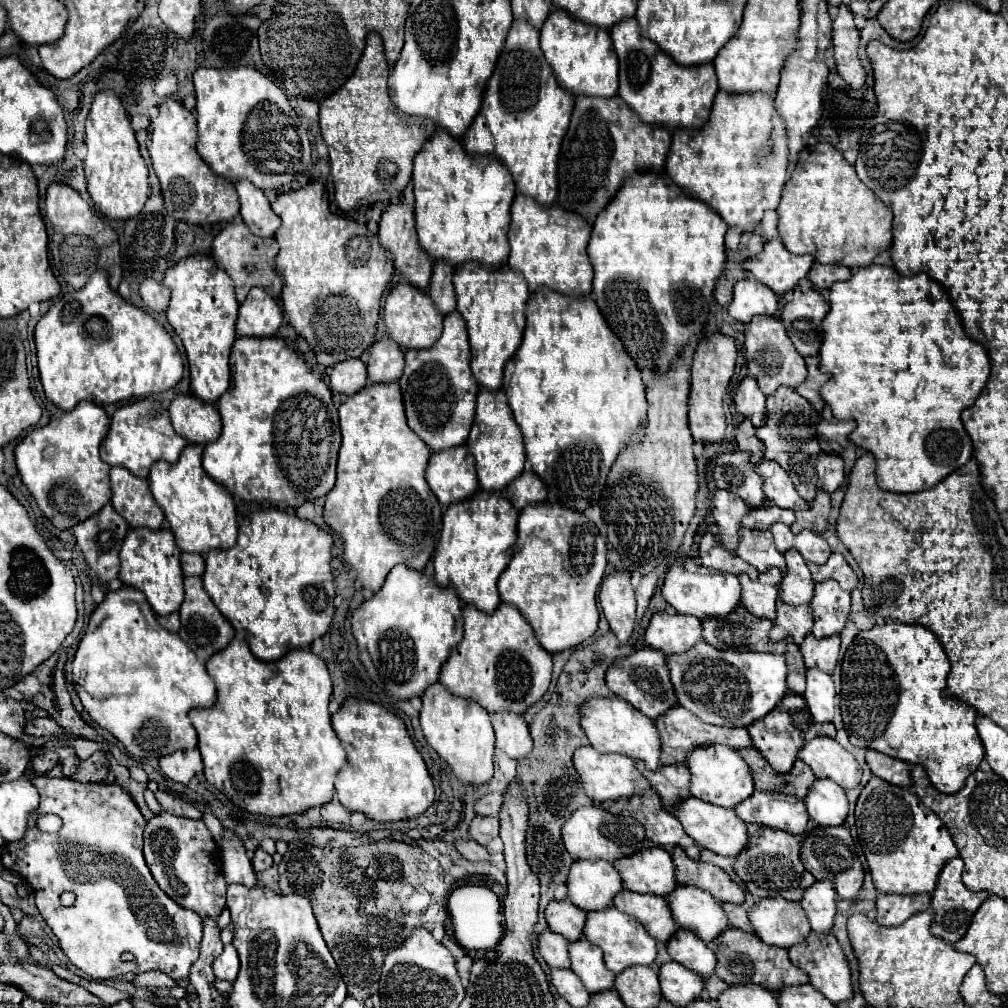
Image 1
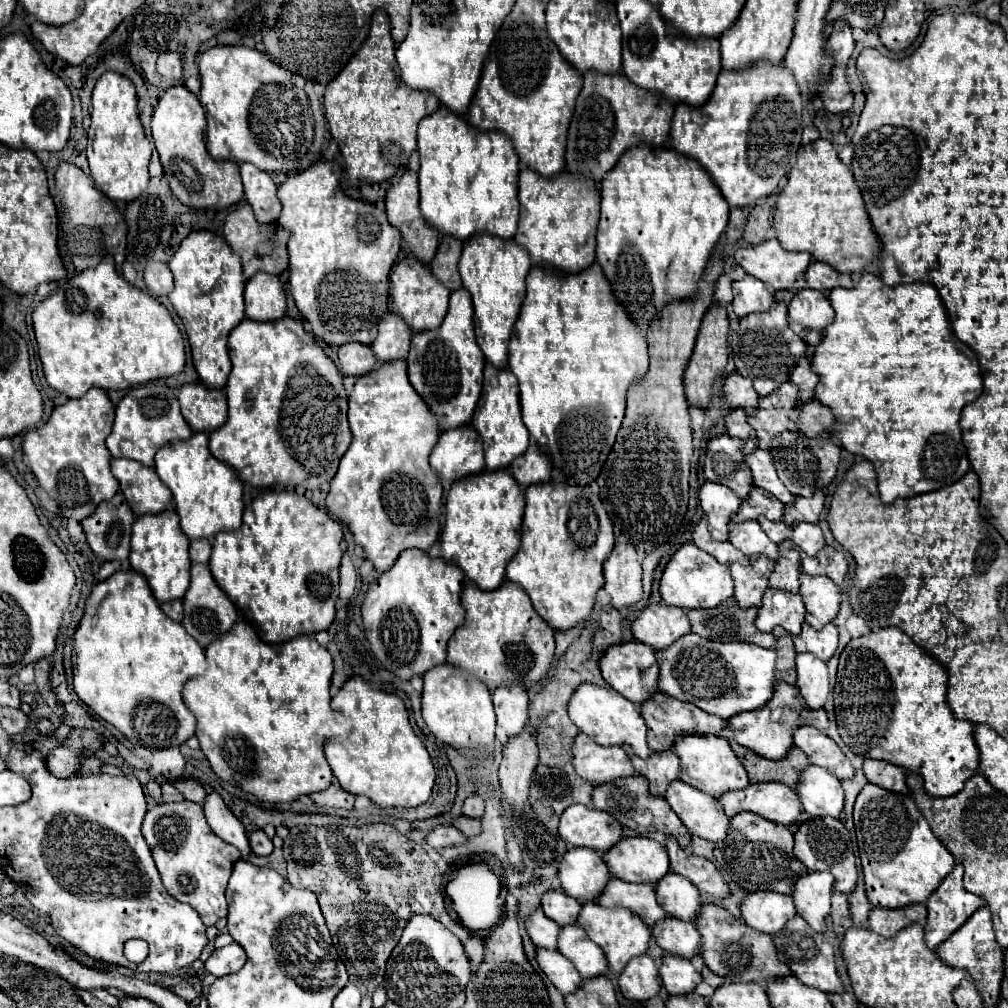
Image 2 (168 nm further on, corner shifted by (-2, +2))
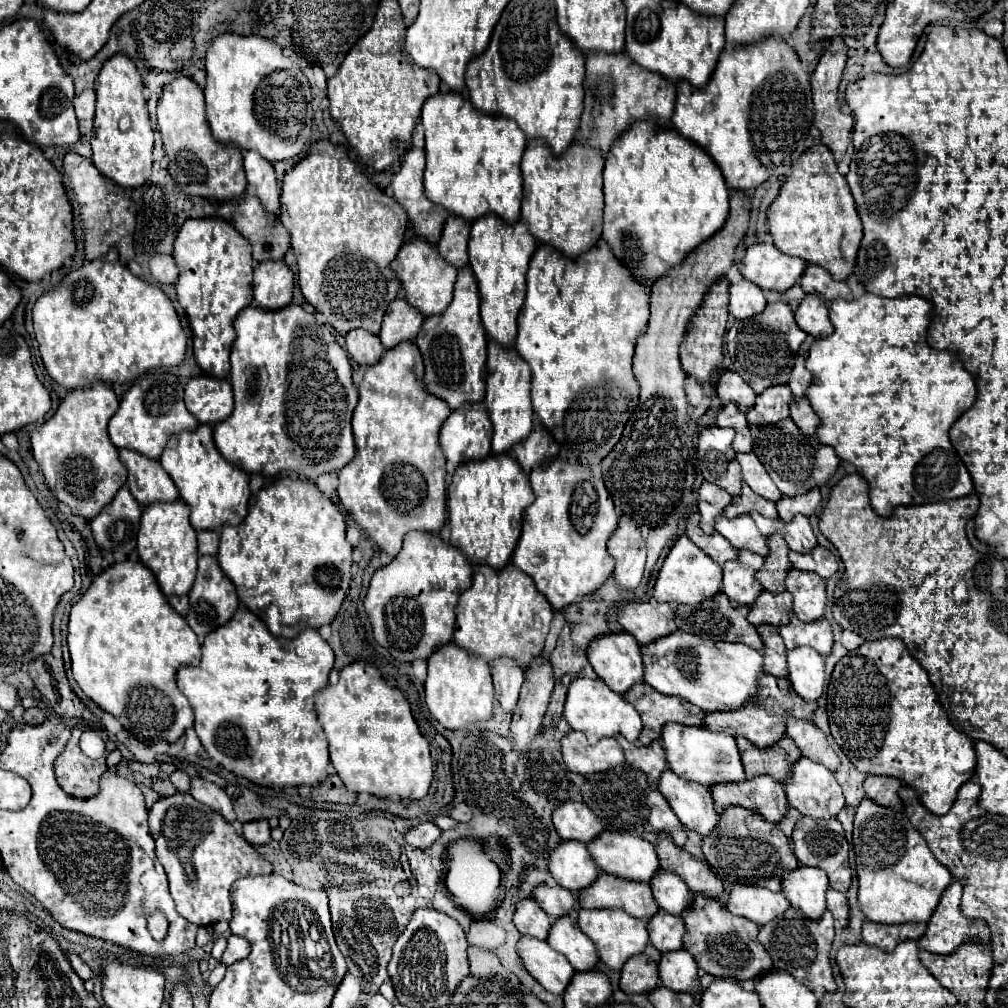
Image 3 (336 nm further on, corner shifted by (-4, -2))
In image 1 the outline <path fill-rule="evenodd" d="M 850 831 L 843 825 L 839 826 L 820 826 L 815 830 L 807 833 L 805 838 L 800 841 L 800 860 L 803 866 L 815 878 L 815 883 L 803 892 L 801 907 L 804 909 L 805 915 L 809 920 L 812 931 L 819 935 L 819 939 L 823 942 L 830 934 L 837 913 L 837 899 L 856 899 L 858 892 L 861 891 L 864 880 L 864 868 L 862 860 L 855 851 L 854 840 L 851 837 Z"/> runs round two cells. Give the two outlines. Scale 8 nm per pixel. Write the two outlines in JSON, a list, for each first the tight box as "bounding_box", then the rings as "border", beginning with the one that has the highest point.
[{"bounding_box":[800,825,865,900],"border":[[[818,825],[800,841],[800,860],[816,881],[831,880],[840,899],[855,900],[863,886],[865,865],[855,851],[849,832],[843,825]]]},{"bounding_box":[800,880,839,942],"border":[[[819,880],[803,892],[800,900],[812,931],[816,932],[823,942],[826,941],[834,924],[837,899],[839,897],[831,880]]]}]

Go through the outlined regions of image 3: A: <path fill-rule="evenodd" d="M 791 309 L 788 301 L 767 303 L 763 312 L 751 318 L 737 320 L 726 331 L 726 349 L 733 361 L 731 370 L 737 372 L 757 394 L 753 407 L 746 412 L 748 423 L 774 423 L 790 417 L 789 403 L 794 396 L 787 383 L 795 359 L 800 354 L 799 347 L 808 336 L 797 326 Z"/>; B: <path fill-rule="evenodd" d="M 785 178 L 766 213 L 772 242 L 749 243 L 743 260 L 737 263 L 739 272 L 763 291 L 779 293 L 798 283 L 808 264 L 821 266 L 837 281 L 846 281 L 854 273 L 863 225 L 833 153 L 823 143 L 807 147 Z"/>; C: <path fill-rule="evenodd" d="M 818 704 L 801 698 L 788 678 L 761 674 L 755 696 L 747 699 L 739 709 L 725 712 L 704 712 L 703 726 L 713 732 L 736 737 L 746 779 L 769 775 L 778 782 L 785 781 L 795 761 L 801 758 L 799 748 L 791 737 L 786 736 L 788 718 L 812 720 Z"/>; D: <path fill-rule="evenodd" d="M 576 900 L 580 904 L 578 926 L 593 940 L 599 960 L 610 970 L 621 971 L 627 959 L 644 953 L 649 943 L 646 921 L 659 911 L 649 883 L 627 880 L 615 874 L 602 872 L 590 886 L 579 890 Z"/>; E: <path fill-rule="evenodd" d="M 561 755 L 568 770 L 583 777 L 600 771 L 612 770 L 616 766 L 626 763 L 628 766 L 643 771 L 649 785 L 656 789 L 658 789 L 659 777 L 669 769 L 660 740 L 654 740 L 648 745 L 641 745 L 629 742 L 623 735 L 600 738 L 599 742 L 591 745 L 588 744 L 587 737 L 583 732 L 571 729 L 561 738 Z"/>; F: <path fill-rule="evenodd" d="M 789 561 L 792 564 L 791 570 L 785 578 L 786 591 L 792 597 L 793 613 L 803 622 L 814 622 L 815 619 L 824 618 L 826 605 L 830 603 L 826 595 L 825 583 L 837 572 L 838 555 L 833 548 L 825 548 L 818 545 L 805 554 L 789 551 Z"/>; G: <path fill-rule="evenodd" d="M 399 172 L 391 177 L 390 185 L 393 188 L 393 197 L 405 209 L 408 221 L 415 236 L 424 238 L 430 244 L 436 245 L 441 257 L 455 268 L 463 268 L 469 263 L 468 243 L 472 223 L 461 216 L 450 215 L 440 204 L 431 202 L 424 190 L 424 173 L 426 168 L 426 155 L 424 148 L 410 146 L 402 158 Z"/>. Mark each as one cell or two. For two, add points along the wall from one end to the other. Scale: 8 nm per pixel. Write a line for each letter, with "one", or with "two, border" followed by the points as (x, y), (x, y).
A: two, border (786, 385), (771, 385), (757, 395)
B: two, border (771, 243), (785, 254), (797, 255), (808, 263)
C: two, border (785, 735), (766, 747), (759, 747), (742, 735), (736, 737)
D: two, border (581, 909), (620, 908), (631, 916), (639, 917), (645, 921)
E: two, border (615, 737), (616, 742), (622, 749), (626, 762)
F: two, border (792, 568), (817, 573), (826, 580)
G: two, border (449, 214), (442, 225), (440, 237), (436, 245)

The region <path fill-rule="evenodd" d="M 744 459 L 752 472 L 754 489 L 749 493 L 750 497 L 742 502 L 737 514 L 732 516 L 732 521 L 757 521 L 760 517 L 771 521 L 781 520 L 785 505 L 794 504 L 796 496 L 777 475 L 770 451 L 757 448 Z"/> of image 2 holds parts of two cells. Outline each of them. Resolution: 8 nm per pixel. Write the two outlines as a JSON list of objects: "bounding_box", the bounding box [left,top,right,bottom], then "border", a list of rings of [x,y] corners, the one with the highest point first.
[{"bounding_box":[744,448,796,505],"border":[[[757,448],[744,459],[745,464],[752,472],[754,487],[765,490],[765,492],[781,500],[784,505],[794,504],[796,496],[785,487],[785,483],[777,475],[777,469],[770,451]]]},{"bounding_box":[732,487,785,521],"border":[[[754,487],[749,496],[747,500],[742,502],[737,514],[732,516],[732,521],[757,521],[760,517],[768,518],[771,521],[779,521],[783,518],[785,505],[775,496],[758,487]]]}]

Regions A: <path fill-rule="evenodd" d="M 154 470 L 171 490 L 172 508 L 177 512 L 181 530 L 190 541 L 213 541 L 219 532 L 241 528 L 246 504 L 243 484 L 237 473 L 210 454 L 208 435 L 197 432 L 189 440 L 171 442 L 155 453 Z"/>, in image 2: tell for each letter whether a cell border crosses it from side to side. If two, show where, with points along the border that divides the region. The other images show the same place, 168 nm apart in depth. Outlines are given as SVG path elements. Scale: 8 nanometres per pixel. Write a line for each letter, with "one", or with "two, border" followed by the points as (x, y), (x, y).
A: one

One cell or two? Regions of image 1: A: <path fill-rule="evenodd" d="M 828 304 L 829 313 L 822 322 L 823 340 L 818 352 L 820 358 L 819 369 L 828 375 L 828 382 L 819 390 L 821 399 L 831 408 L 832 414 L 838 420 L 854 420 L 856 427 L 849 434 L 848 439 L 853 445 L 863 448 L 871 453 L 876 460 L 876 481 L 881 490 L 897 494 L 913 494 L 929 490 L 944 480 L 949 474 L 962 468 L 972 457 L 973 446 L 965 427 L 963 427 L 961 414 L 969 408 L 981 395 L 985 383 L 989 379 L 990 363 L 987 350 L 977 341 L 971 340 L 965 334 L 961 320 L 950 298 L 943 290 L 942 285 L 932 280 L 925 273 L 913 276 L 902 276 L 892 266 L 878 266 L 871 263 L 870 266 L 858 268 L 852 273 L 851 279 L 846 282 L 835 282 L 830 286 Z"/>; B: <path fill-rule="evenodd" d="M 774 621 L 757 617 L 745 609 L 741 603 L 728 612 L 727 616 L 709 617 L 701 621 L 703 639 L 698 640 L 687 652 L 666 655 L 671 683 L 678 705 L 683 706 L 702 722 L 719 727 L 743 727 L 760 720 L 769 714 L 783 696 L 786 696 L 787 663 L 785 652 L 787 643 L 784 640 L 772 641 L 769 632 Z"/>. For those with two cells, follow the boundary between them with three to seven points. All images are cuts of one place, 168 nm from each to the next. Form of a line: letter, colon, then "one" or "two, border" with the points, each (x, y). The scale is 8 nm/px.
A: one
B: two, border (703, 639), (718, 649), (762, 651), (783, 655)

